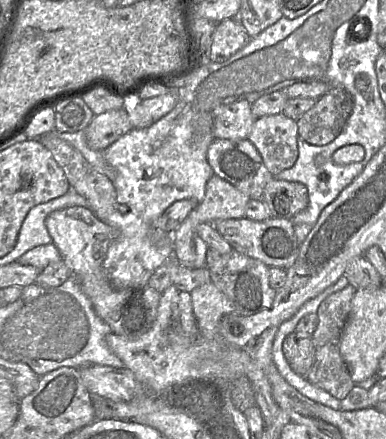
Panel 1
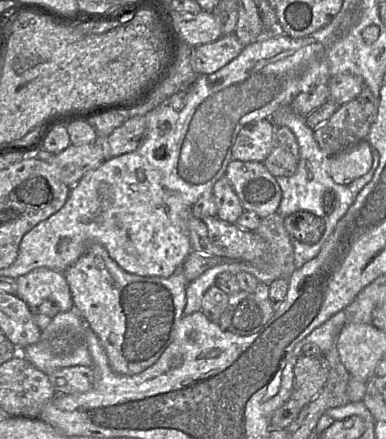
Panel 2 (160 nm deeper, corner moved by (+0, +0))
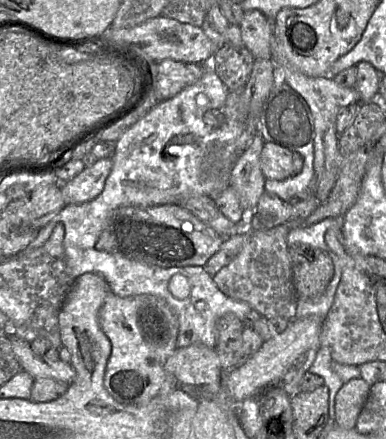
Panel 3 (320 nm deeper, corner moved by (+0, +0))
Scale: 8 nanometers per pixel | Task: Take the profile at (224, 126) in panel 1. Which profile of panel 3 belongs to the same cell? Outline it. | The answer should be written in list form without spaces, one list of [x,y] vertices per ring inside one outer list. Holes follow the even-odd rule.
[[[265,142],[260,156],[261,170],[265,178],[285,180],[294,173],[293,152],[271,142]]]

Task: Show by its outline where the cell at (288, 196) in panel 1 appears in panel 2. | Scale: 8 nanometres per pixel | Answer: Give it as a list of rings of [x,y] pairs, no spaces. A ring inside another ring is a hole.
[[[298,211],[284,218],[288,234],[295,240],[314,244],[324,239],[323,221],[308,211]]]

